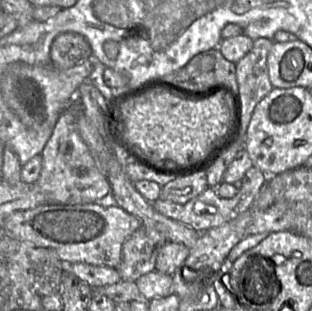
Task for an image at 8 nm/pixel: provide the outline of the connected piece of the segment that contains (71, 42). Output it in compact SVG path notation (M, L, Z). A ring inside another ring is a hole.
M65 32L58 35L51 46L51 66L66 70L85 60L93 60L93 51L87 39L75 32Z

